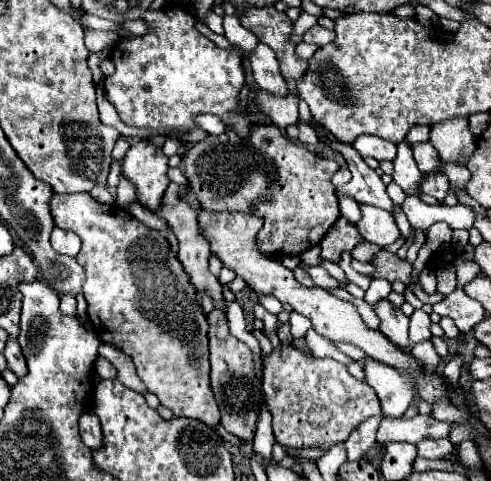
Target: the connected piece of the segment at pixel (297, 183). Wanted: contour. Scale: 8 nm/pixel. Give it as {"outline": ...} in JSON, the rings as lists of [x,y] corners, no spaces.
{"outline":[[[253,124],[247,138],[239,138],[231,126],[225,128],[221,136],[207,136],[193,144],[183,158],[183,172],[189,180],[197,202],[207,212],[247,212],[263,218],[263,228],[259,230],[255,244],[263,254],[303,254],[311,246],[319,244],[325,232],[337,222],[339,204],[337,194],[331,184],[331,176],[339,170],[335,160],[325,160],[303,146],[293,144],[277,126],[273,124]]]}

